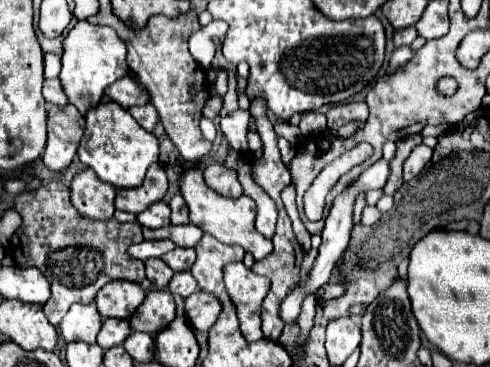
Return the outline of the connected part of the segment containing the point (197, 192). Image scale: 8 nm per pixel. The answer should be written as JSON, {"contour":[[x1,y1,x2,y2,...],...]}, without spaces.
{"contour":[[185,170,179,176,179,190,189,206,191,224,199,226,203,232,215,236,223,244,237,244,253,254,255,260,261,260,271,254,273,242,255,230,255,202,249,196,241,196,237,200,219,196,211,188,207,188,201,170]]}

